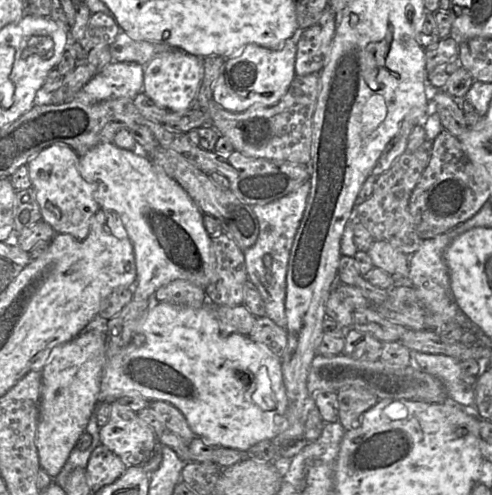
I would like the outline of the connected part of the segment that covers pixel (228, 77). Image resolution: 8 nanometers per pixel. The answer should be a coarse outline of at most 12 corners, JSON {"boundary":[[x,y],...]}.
{"boundary":[[298,30],[280,49],[225,58],[213,100],[232,113],[278,103],[296,77]]}

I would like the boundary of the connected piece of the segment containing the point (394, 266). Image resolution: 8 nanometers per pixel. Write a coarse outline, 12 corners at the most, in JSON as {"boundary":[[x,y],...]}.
{"boundary":[[384,241],[367,251],[374,267],[407,278],[409,256]]}

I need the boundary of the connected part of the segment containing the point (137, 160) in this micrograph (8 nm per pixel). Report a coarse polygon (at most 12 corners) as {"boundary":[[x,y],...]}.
{"boundary":[[101,143],[79,171],[116,213],[132,299],[215,267],[203,213],[149,158]]}

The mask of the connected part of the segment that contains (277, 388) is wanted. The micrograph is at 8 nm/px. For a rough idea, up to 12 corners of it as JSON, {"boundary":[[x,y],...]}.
{"boundary":[[209,302],[158,303],[101,396],[161,400],[213,446],[280,434],[281,358]]}

